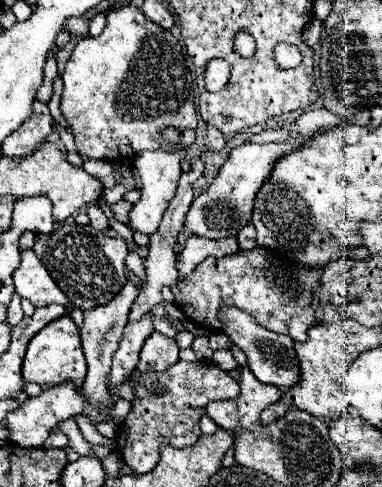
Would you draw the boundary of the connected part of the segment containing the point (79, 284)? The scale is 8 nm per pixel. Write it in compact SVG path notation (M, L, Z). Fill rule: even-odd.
M66 223L62 225L62 229L52 233L42 253L42 263L50 271L58 287L72 301L72 305L88 311L98 305L106 305L124 287L126 255L128 245L114 229L96 231L92 225ZM108 255L112 255L112 263L108 263Z

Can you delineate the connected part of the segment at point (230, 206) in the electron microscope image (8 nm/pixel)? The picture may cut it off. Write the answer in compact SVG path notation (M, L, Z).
M288 141L288 143L246 143L236 149L232 149L230 157L224 161L218 177L206 187L190 205L190 211L184 219L184 229L188 235L200 235L206 239L220 239L220 237L236 237L238 231L250 221L252 209L254 209L254 197L260 189L260 185L268 179L274 161L300 147L306 141Z

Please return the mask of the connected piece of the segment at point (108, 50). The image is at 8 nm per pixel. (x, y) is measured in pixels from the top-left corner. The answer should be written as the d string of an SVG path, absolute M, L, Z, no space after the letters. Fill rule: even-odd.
M132 3L106 13L106 27L98 37L84 37L76 43L72 57L62 73L64 93L60 111L72 127L76 149L86 159L128 159L152 147L160 147L156 135L164 127L196 129L196 105L194 105L194 79L186 65L182 45L178 39L158 25L152 23L144 11Z

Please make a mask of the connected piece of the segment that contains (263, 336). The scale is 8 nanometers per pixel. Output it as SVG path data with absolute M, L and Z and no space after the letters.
M222 307L220 317L224 319L224 333L232 339L234 345L238 345L246 353L248 367L256 375L258 381L268 383L268 385L276 385L276 387L284 387L284 389L294 387L300 381L300 365L296 359L294 341L290 337L264 329L248 313L244 313L236 307Z

